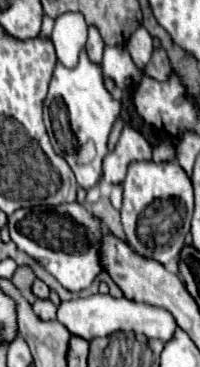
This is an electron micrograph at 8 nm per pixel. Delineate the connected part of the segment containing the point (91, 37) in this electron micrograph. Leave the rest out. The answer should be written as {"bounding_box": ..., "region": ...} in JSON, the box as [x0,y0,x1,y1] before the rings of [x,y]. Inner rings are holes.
{"bounding_box":[86,26,104,62],"region":[[[92,26],[92,28],[88,30],[88,44],[86,44],[86,48],[88,48],[88,54],[90,54],[90,58],[92,58],[94,62],[98,62],[98,60],[102,58],[102,46],[104,46],[102,36],[100,36],[98,28]]]}

